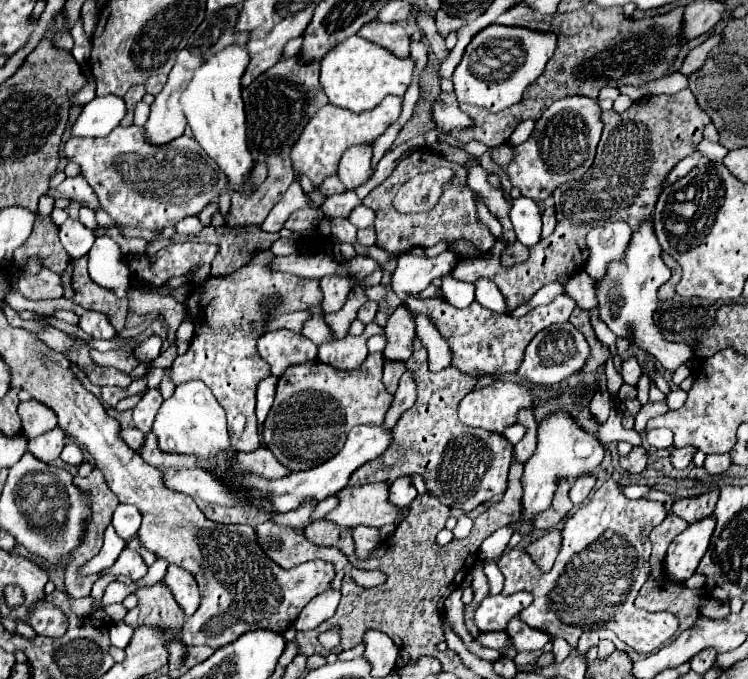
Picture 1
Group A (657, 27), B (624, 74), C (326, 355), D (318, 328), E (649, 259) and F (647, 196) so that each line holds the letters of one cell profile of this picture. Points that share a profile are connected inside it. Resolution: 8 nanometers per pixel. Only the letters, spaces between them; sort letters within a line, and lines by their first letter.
A B
C
D
E
F

